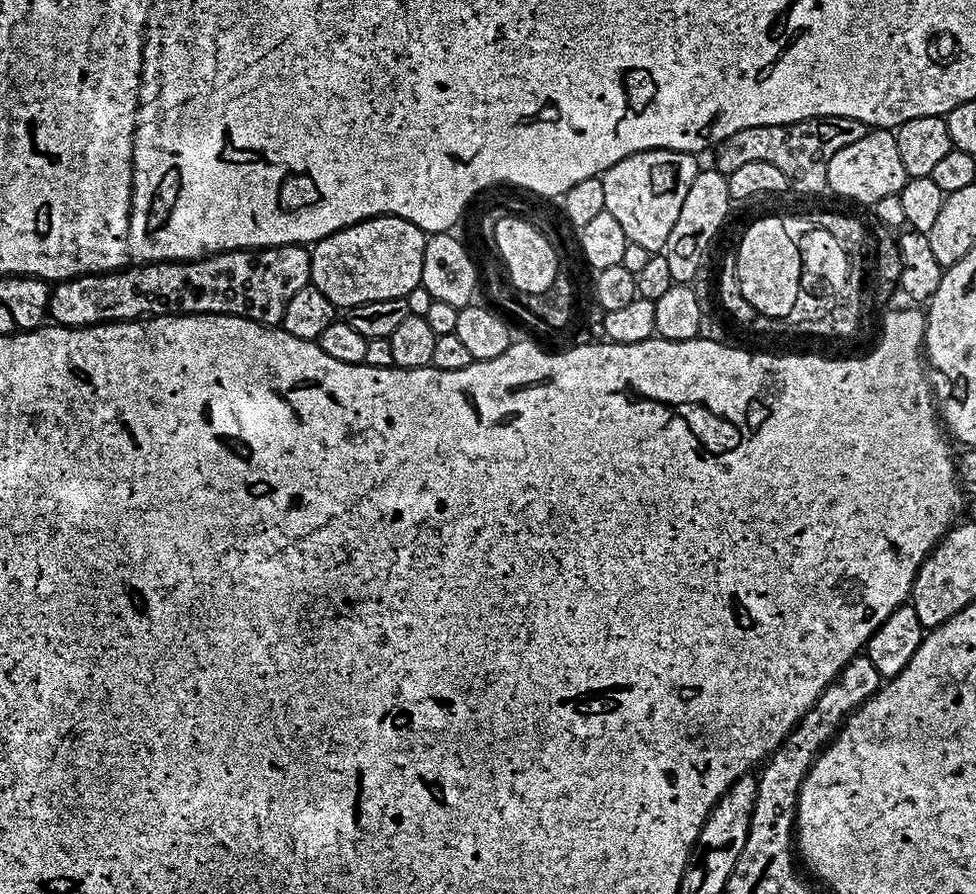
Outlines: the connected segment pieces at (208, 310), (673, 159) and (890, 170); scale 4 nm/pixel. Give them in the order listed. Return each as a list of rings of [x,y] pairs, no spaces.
[[[283,244],[277,248],[239,248],[229,252],[215,252],[213,256],[205,256],[203,260],[169,260],[159,264],[137,264],[131,268],[122,268],[119,272],[89,272],[87,276],[76,276],[73,280],[59,281],[48,294],[48,315],[55,323],[66,328],[89,328],[92,324],[110,324],[118,320],[138,320],[154,316],[174,316],[177,314],[211,314],[214,316],[245,316],[259,324],[269,326],[283,325],[286,314],[286,302],[298,294],[298,290],[309,287],[312,279],[312,253],[303,244]]]
[[[651,148],[645,152],[635,152],[622,162],[614,162],[600,176],[602,194],[606,198],[605,212],[614,214],[622,225],[629,244],[637,244],[653,254],[663,253],[666,238],[678,214],[682,201],[690,190],[698,171],[697,157],[691,152],[675,152],[669,148]]]
[[[872,128],[865,131],[858,142],[850,142],[850,146],[842,146],[834,158],[830,158],[827,191],[837,192],[848,200],[857,200],[860,204],[874,206],[878,198],[899,196],[904,183],[910,178],[906,174],[906,166],[902,166],[902,157],[898,154],[898,142],[895,131],[887,128]]]

